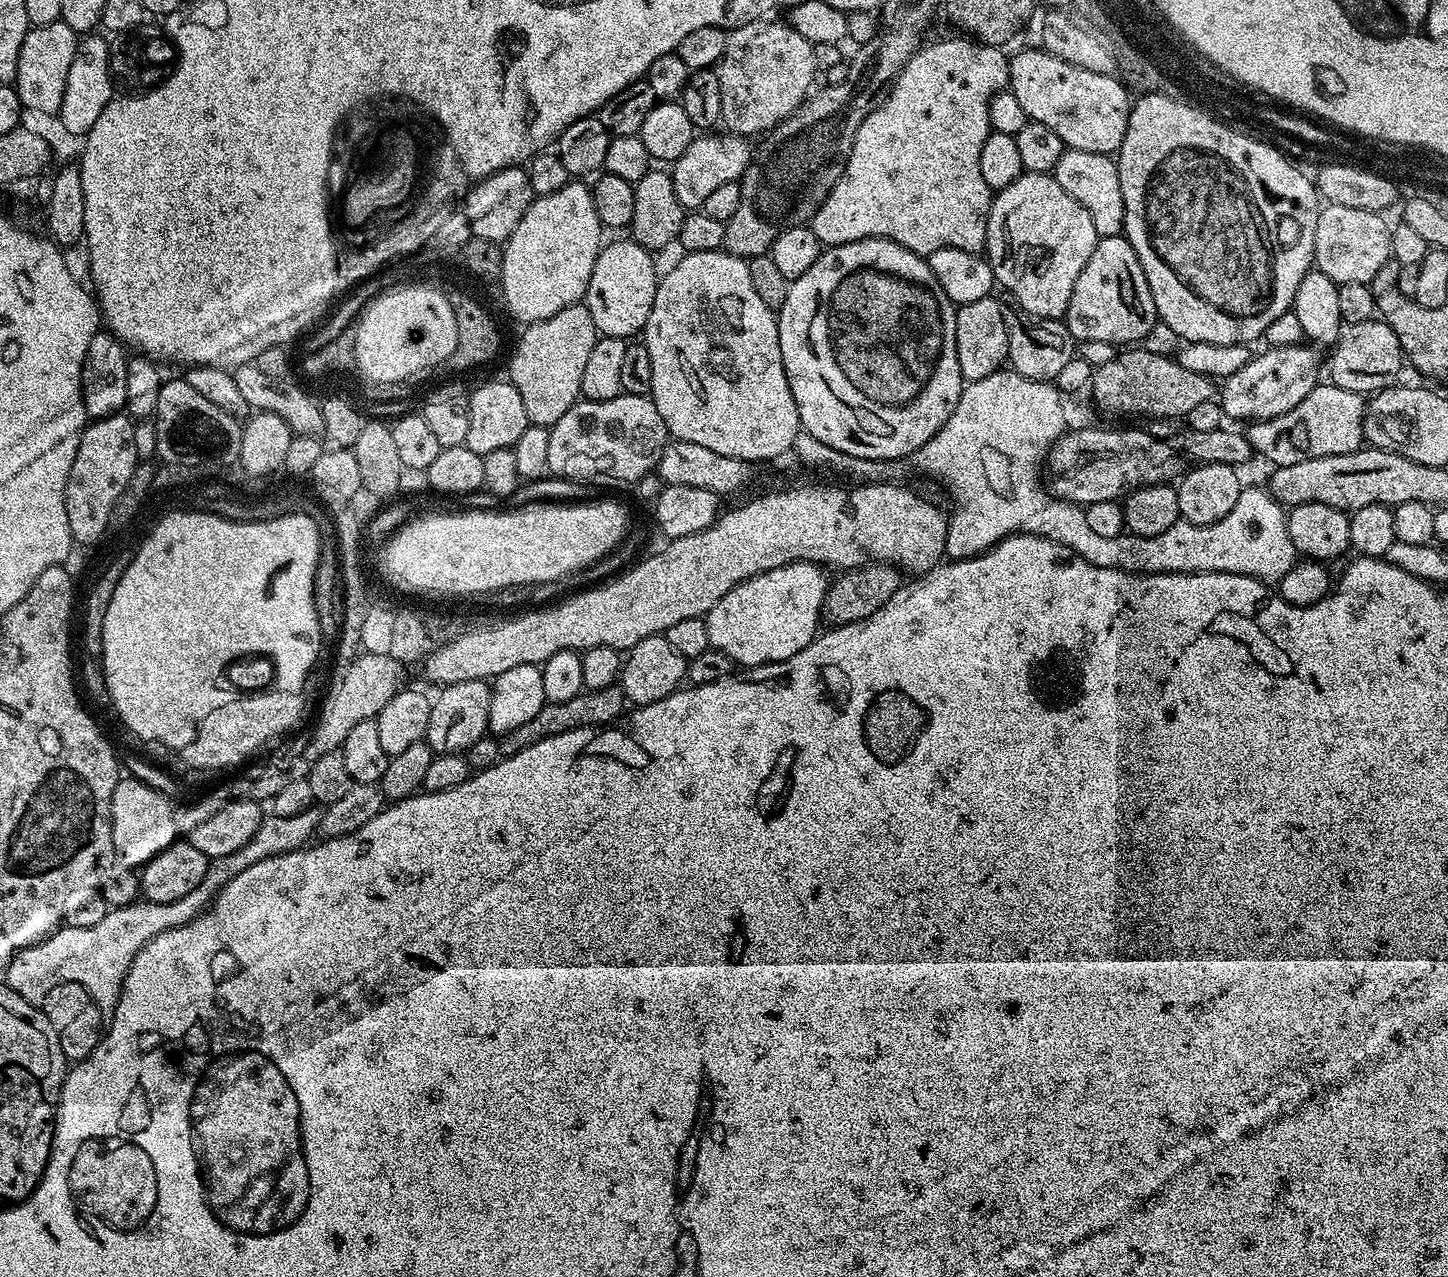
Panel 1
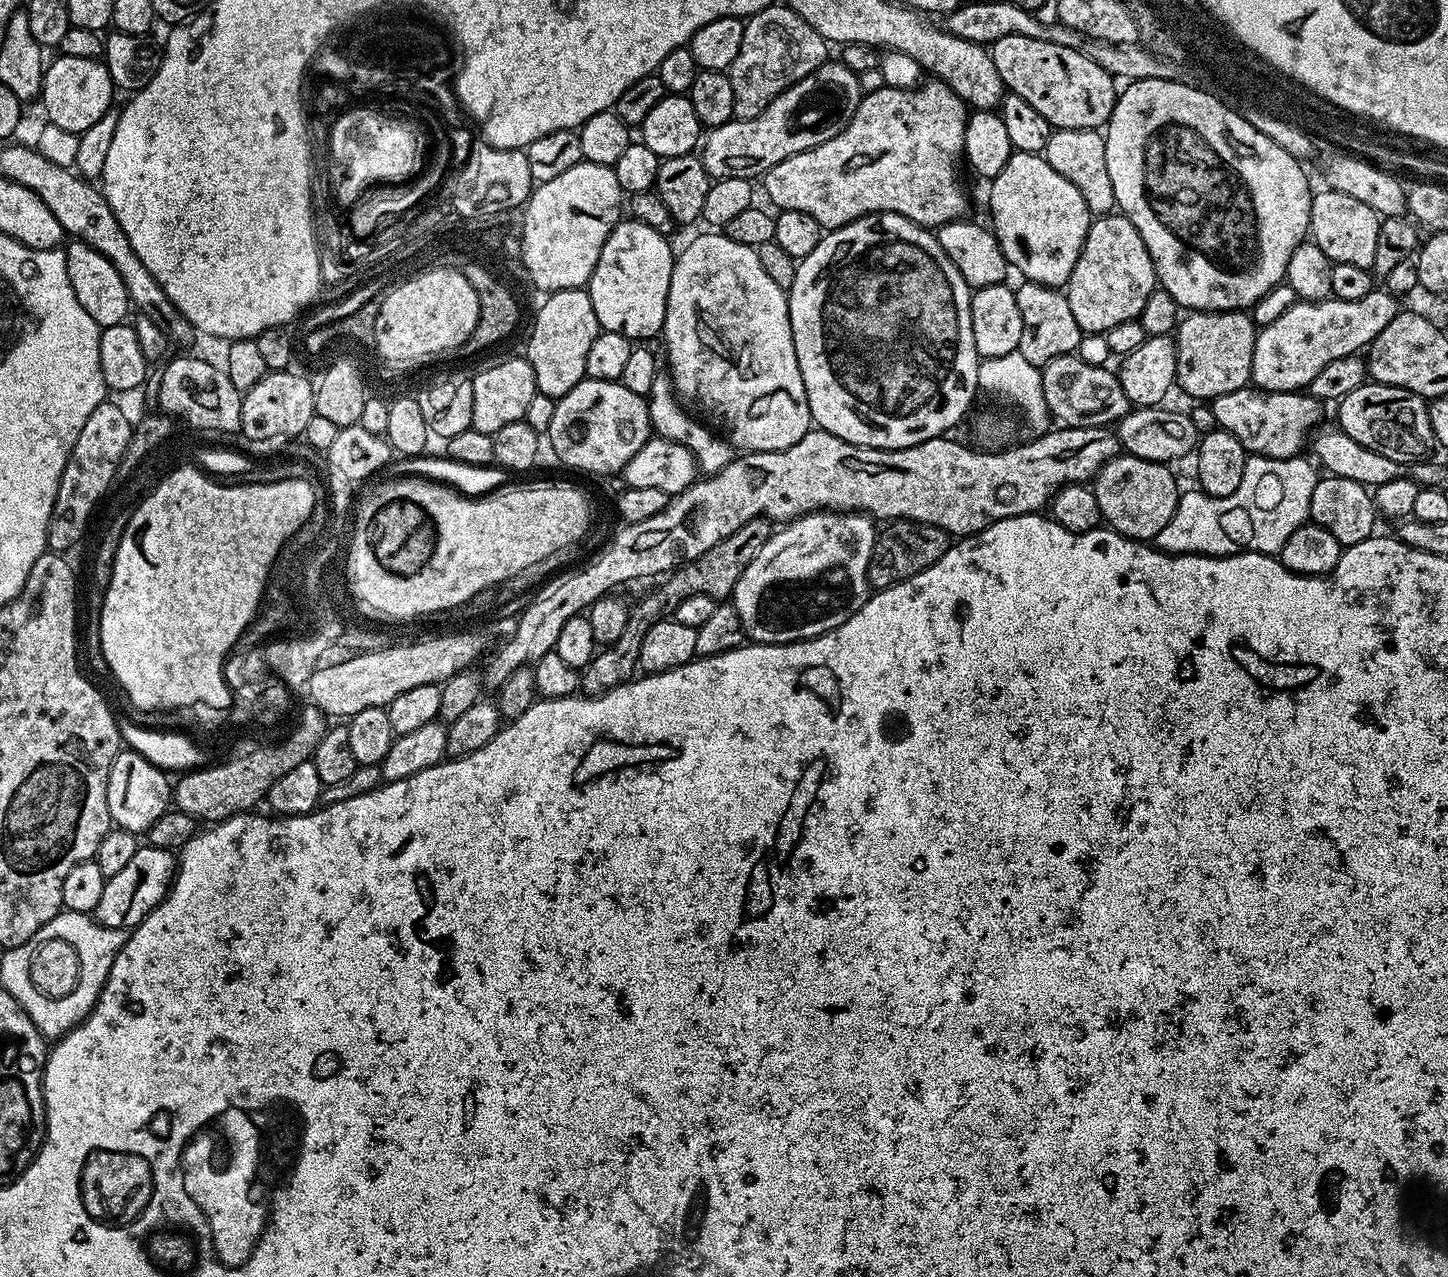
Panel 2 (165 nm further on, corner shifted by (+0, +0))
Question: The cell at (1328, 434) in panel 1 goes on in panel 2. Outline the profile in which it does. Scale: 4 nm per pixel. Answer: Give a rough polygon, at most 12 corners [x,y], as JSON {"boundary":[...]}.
{"boundary":[[1249,386],[1211,401],[1249,454],[1301,455],[1325,405]]}

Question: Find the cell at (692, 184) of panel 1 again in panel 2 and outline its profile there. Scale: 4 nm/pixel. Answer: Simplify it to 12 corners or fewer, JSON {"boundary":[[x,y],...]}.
{"boundary":[[826,62],[703,137],[712,180],[755,181],[839,134],[857,72]]}

